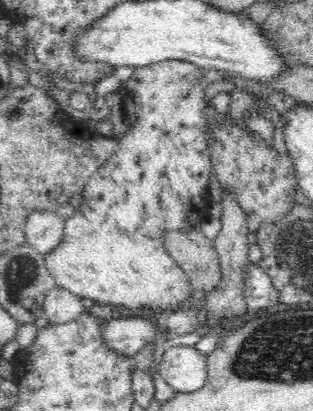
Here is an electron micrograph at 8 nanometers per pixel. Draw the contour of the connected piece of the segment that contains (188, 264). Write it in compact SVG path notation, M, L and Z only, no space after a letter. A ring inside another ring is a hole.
M166 231L163 238L168 253L186 272L192 289L207 295L221 282L222 270L213 240L206 238L201 231Z

